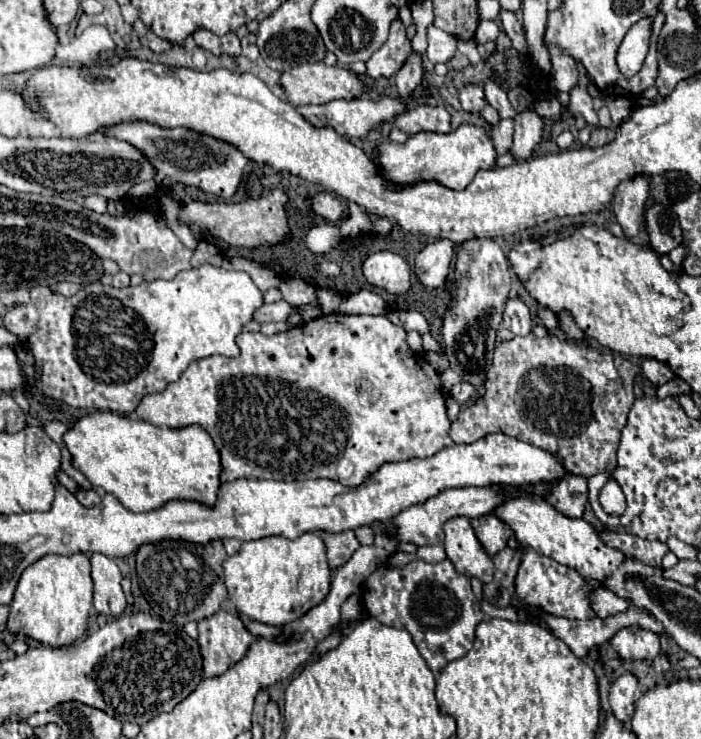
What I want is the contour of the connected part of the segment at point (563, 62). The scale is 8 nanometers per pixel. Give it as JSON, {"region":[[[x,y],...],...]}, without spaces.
{"region":[[[549,48],[551,62],[553,62],[553,80],[559,92],[571,92],[579,84],[579,70],[571,56],[563,56],[557,48]]]}

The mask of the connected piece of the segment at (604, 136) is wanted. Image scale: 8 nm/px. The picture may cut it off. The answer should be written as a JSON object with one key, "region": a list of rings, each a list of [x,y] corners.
{"region":[[[599,128],[599,130],[593,130],[591,132],[591,138],[589,138],[589,148],[599,148],[599,146],[605,146],[613,140],[613,132],[607,130],[607,128]]]}

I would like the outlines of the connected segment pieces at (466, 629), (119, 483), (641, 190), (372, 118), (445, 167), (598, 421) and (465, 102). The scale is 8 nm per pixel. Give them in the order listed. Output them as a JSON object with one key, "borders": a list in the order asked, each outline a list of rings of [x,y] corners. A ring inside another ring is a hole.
{"borders":[[[[413,560],[401,568],[381,566],[365,582],[363,604],[371,618],[387,626],[401,626],[411,632],[415,646],[423,654],[427,666],[435,678],[453,660],[467,654],[475,640],[475,626],[485,620],[479,602],[471,590],[467,576],[455,572],[449,560],[429,564],[425,560]],[[427,634],[445,634],[449,640],[443,644],[427,644]]],[[[95,412],[81,418],[67,434],[65,446],[73,454],[73,466],[79,468],[85,478],[105,492],[119,498],[119,502],[131,512],[151,512],[165,506],[171,500],[191,500],[213,508],[219,498],[221,488],[221,456],[215,448],[211,436],[201,426],[187,426],[179,430],[159,428],[143,422],[135,416],[119,416],[111,412]]],[[[637,174],[635,178],[623,180],[613,196],[613,212],[621,224],[627,238],[637,236],[639,224],[643,222],[645,202],[649,200],[651,178],[647,174]]],[[[357,98],[357,100],[351,100],[351,102],[347,102],[347,100],[335,100],[335,102],[321,104],[321,106],[297,106],[295,110],[301,116],[305,116],[309,124],[313,124],[317,128],[331,126],[339,136],[365,138],[373,126],[377,126],[379,122],[391,120],[397,112],[403,112],[403,102],[393,100],[393,98],[381,98],[379,102],[373,102],[369,98]]],[[[463,124],[449,134],[419,132],[403,144],[381,142],[369,152],[377,172],[393,186],[413,186],[419,182],[439,182],[451,190],[463,190],[479,170],[489,170],[495,164],[495,148],[489,134],[473,124]]],[[[535,334],[515,336],[513,340],[501,342],[495,348],[493,362],[487,370],[485,396],[457,414],[457,418],[451,422],[449,436],[455,444],[471,444],[479,438],[501,432],[551,452],[561,460],[561,466],[569,474],[579,474],[585,478],[597,472],[611,474],[617,466],[615,452],[619,446],[621,428],[625,426],[635,401],[633,386],[637,374],[641,374],[639,364],[631,364],[621,356],[611,358],[609,354],[601,354],[583,342],[563,342],[551,334],[545,338],[537,338]]],[[[465,84],[457,92],[459,92],[461,106],[467,112],[473,112],[475,114],[475,112],[479,112],[487,104],[485,94],[483,94],[483,88],[479,88],[477,84]]]]}

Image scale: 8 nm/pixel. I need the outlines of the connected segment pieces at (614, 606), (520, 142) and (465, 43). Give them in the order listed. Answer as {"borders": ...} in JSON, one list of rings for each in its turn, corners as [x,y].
{"borders":[[[[593,588],[589,592],[589,604],[591,604],[595,616],[601,618],[601,620],[609,618],[609,616],[615,616],[615,614],[623,614],[629,608],[627,600],[611,594],[605,588]]],[[[533,110],[517,114],[513,146],[511,146],[511,154],[517,162],[531,158],[535,146],[541,142],[541,132],[543,132],[543,122],[539,114],[535,114]]],[[[458,40],[457,49],[469,59],[471,65],[474,66],[480,62],[480,54],[474,40]]]]}

